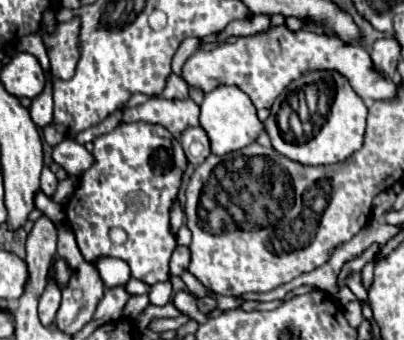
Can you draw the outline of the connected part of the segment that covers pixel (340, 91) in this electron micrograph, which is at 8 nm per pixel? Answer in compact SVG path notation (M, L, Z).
M316 71L318 73L318 85L320 85L320 95L324 97L324 105L328 105L328 117L324 119L324 125L320 127L318 135L314 135L314 139L306 141L306 143L292 143L286 141L281 135L281 131L277 125L276 116L285 101L287 93L281 94L272 105L269 117L265 120L265 131L272 139L272 147L286 155L292 161L298 161L302 165L332 165L338 161L348 159L354 151L358 151L362 147L362 139L364 139L364 129L366 129L366 105L364 101L356 95L356 91L350 87L348 79L336 71Z

